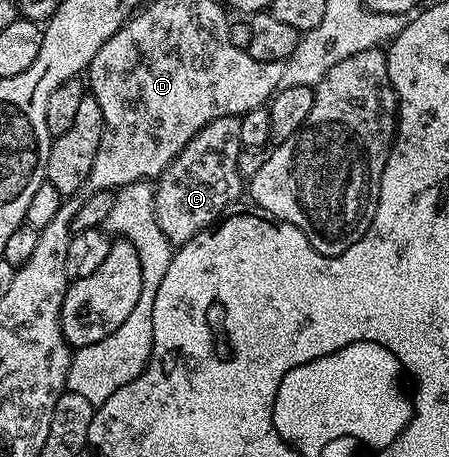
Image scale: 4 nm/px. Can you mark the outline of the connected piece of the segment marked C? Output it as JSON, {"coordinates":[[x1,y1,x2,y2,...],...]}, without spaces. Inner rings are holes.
{"coordinates":[[236,116,217,117,196,133,193,141,159,174,154,184,156,223,172,245,197,237,230,208,227,206,242,191,244,194,245,180,239,173,240,137,241,125]]}

